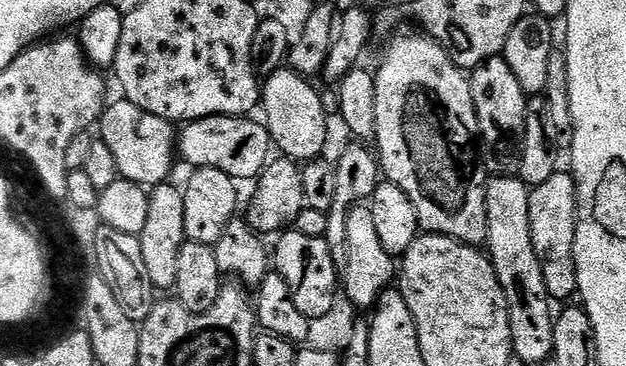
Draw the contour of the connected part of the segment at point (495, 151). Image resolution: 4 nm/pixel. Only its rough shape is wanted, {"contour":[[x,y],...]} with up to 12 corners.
{"contour":[[493,55],[468,78],[482,165],[517,176],[528,96]]}

